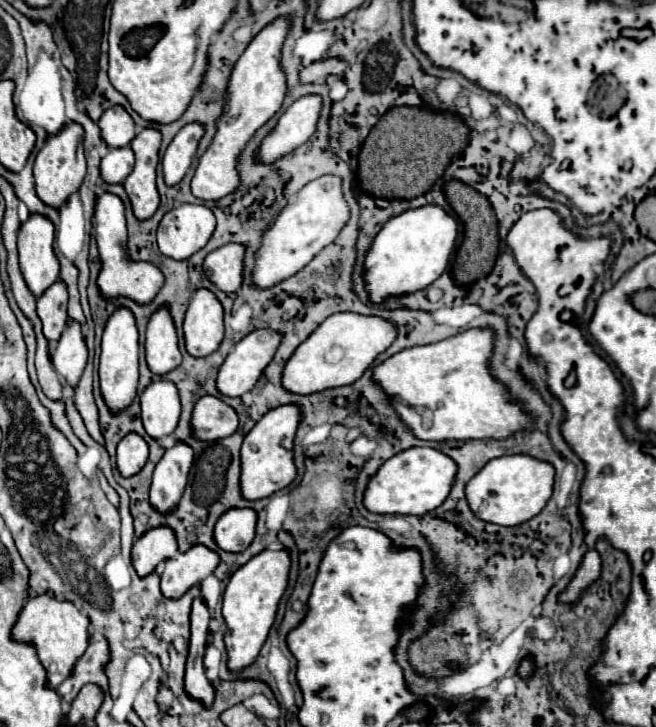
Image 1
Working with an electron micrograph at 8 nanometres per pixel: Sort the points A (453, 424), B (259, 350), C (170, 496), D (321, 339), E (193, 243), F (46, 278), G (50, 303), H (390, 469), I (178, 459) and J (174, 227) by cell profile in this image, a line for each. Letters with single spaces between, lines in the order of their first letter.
A
B
C I
D
E J
F
G
H

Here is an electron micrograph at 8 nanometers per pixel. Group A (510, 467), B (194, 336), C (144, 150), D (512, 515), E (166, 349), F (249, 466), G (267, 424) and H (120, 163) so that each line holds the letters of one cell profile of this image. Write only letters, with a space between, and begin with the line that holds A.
A D
B
C
E
F G
H

